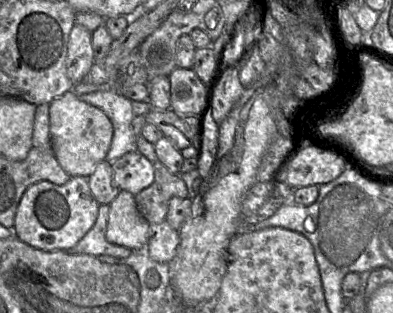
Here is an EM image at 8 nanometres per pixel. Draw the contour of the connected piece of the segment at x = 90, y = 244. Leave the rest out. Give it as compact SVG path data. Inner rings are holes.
M99 205L97 220L93 227L76 246L64 251L93 256L109 255L116 258L127 258L130 256L133 253L131 249L110 243L106 238L109 211L109 205Z

